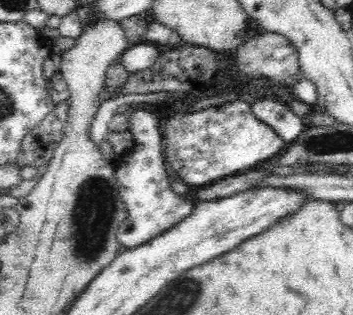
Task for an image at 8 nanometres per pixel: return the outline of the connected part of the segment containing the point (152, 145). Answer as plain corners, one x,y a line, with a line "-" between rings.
155,107
130,110
129,128
133,134
134,146
115,162
115,179
119,197
128,212
128,218
118,230
117,240
126,249
134,249
176,226
195,208
188,197
172,191
172,173
163,156
163,121
165,117

